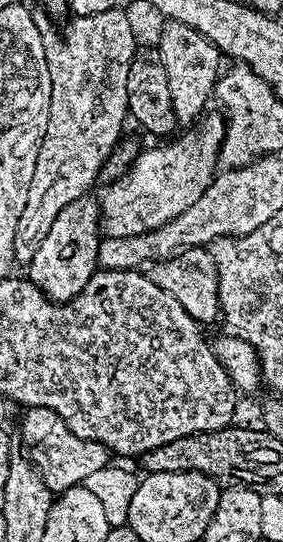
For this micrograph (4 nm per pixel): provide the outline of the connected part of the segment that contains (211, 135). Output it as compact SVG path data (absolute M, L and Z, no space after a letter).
M210 111L197 122L192 129L195 131L172 143L141 150L123 178L111 180L104 196L99 196L103 234L110 238L122 238L149 233L173 221L174 217L194 205L218 174L226 122L223 114Z

